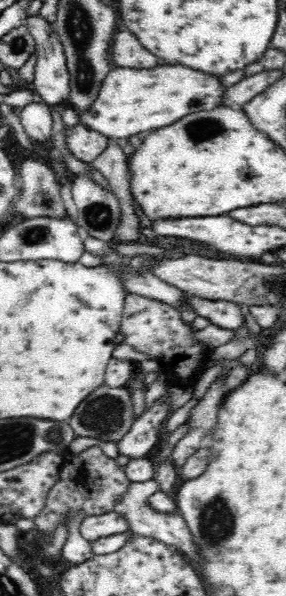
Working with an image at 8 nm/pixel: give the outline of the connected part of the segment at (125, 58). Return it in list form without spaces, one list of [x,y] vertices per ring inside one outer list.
[[[130,31],[116,33],[110,49],[111,61],[116,67],[132,67],[132,69],[152,69],[158,59],[146,51],[136,35]]]

